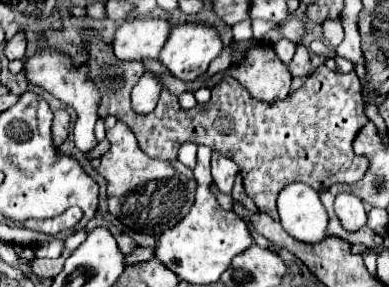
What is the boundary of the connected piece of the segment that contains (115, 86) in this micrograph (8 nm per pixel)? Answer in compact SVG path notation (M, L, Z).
M83 31L83 35L89 39L89 45L91 45L87 71L89 71L89 77L93 77L95 85L101 91L101 107L99 107L101 119L113 115L115 119L123 121L137 137L139 147L149 157L159 159L159 161L177 159L179 145L183 145L183 143L207 145L213 151L219 151L221 155L229 157L231 161L235 161L239 165L245 193L255 201L259 211L269 213L273 219L279 219L277 195L285 185L289 185L293 181L305 181L315 191L325 193L335 183L349 183L349 185L357 183L359 179L363 179L363 175L369 167L365 157L353 155L353 139L355 139L357 131L367 123L367 117L363 113L363 99L359 93L359 77L355 75L355 71L341 75L341 73L333 73L331 69L321 65L315 69L315 75L305 79L303 87L299 87L295 93L291 93L285 99L275 101L275 103L255 101L245 91L245 87L241 87L233 77L223 77L221 83L211 89L211 101L205 105L195 105L193 109L185 111L179 107L179 101L175 95L163 91L157 107L147 115L139 115L131 109L129 93L131 93L133 85L139 81L139 77L143 75L143 63L141 61L121 63L113 55L113 49L109 47L109 43L103 43L103 39L95 31Z

